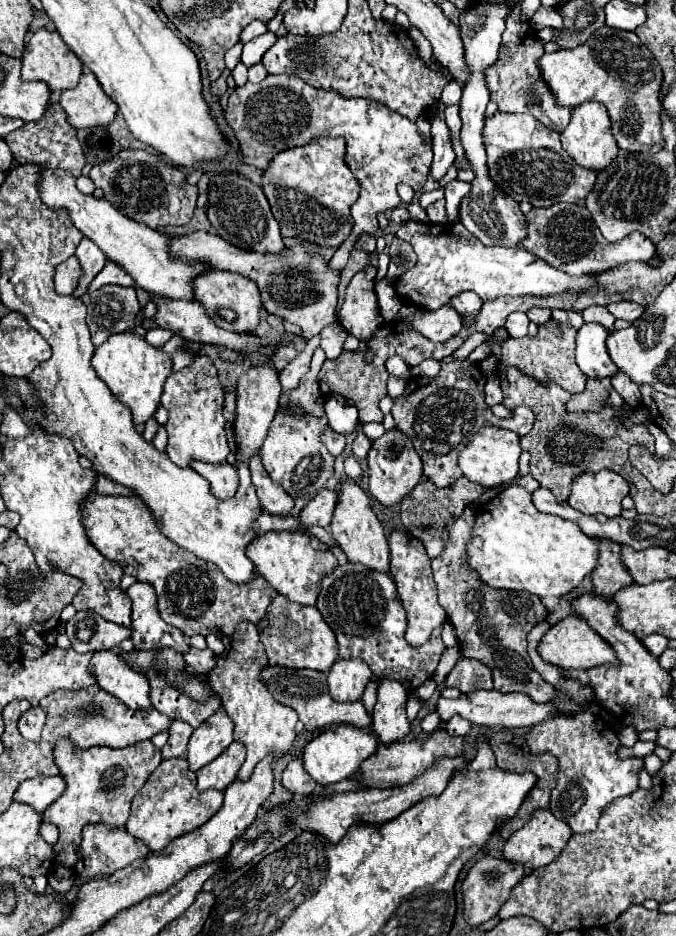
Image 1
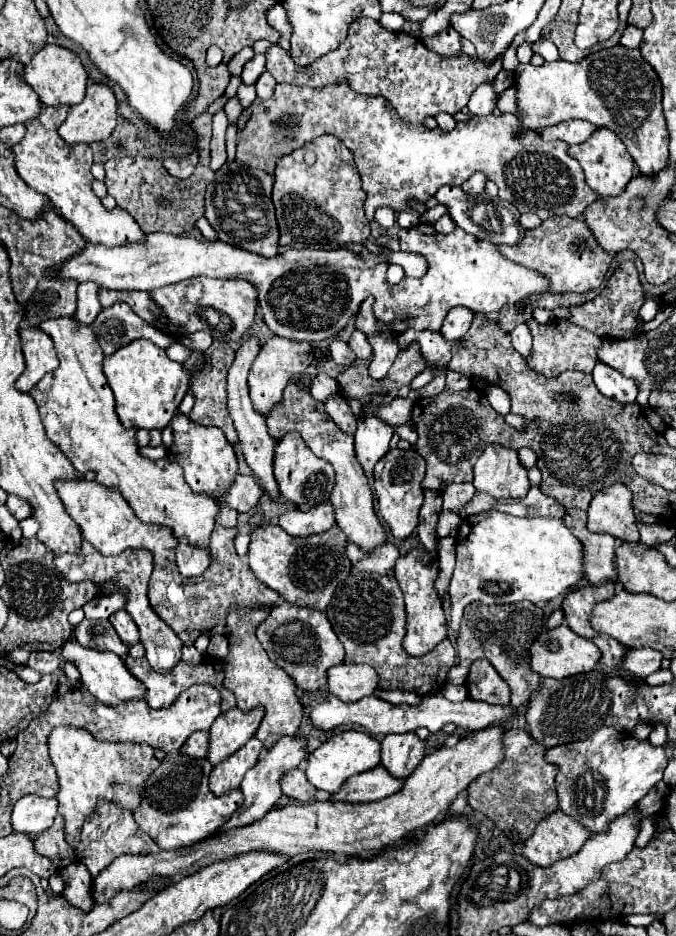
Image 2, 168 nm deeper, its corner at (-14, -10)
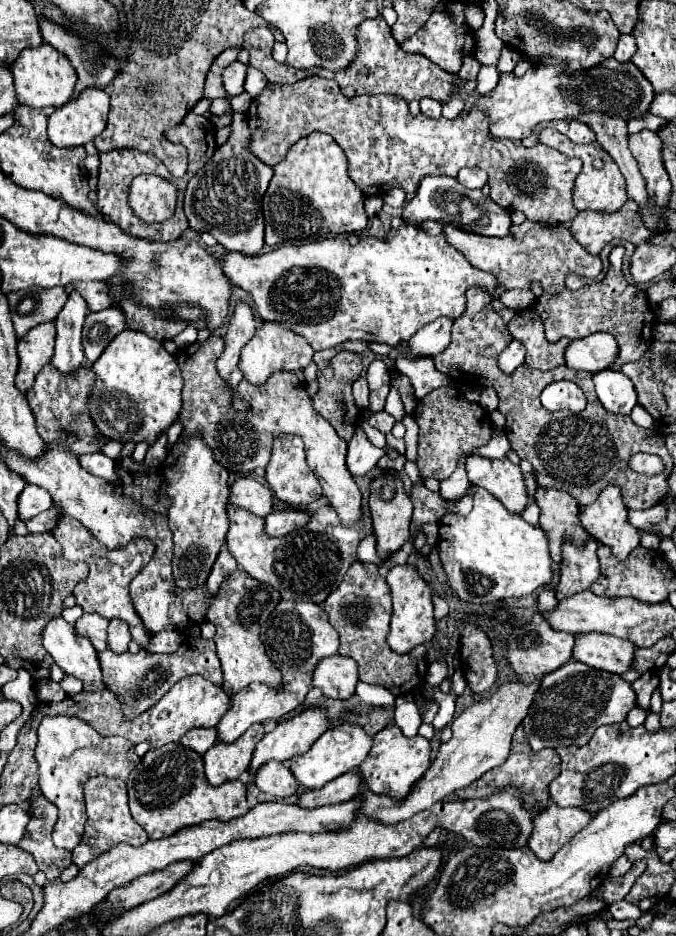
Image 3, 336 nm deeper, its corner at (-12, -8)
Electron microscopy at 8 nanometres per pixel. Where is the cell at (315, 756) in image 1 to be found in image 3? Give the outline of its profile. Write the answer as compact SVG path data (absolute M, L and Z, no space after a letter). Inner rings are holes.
M341 724L335 726L333 730L329 728L313 746L309 752L295 756L289 760L289 770L293 772L293 776L297 778L297 782L303 788L323 788L327 782L335 780L337 776L355 770L369 754L371 750L371 736L367 736L367 732L359 726L351 726L351 724Z

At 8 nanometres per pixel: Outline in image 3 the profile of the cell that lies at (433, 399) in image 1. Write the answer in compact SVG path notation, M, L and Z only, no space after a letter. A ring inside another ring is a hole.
M443 386L417 402L413 418L419 424L419 472L421 478L445 480L453 474L457 458L471 450L485 446L491 438L493 426L487 412L479 404L471 404L451 386Z

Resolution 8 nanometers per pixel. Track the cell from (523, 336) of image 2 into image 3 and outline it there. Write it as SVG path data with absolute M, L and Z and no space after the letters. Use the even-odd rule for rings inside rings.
M513 340L513 342L499 354L499 358L497 358L497 368L499 368L503 374L511 376L511 374L517 370L517 366L523 364L523 358L525 358L525 348L521 346L521 342L515 342L515 340Z

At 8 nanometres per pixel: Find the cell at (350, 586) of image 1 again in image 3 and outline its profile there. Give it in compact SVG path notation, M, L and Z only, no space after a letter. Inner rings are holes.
M355 560L353 566L347 570L343 582L325 598L323 608L329 614L329 622L341 636L339 654L349 656L357 662L361 682L385 686L393 696L409 694L425 682L427 648L421 646L407 654L397 654L385 642L393 604L389 598L389 586L379 574L377 564L365 564Z

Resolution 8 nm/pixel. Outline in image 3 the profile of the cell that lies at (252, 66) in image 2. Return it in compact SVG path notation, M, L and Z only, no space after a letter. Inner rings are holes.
M233 62L233 64L229 64L229 66L223 70L221 78L223 78L223 86L225 86L227 94L237 96L237 94L243 92L245 72L247 72L247 66L241 64L241 62Z

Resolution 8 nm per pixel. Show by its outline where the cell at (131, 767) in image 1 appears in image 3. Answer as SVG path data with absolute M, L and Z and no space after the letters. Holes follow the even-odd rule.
M45 716L37 728L37 748L35 748L35 760L39 766L39 788L41 794L53 802L59 808L59 820L53 828L53 842L57 848L65 848L65 850L73 850L81 836L83 836L83 828L85 828L85 798L83 798L83 784L97 774L105 774L105 776L119 776L121 780L127 780L127 776L131 774L133 766L137 766L139 756L135 754L135 746L131 742L127 742L125 738L119 736L101 736L97 730L93 730L87 722L73 718L73 716Z

